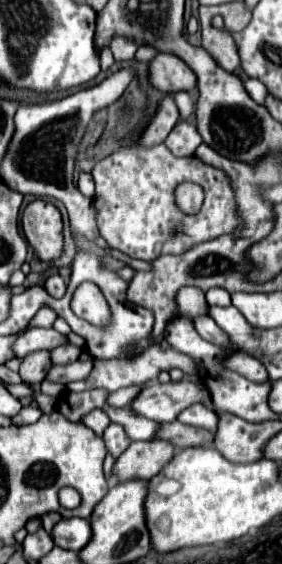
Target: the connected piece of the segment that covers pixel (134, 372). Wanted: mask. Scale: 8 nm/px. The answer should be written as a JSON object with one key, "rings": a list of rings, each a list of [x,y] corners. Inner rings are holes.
{"rings":[[[153,342],[151,346],[147,346],[147,350],[143,350],[141,354],[137,354],[135,358],[109,358],[109,360],[95,360],[95,368],[91,372],[89,378],[85,378],[83,382],[71,382],[67,384],[67,388],[71,392],[83,392],[89,388],[105,388],[109,392],[115,392],[119,388],[127,388],[133,384],[145,384],[151,382],[153,378],[157,378],[157,374],[161,370],[171,370],[171,368],[181,368],[185,374],[189,376],[199,376],[197,364],[191,362],[191,358],[187,358],[185,354],[173,350],[169,346],[169,342]]]}

